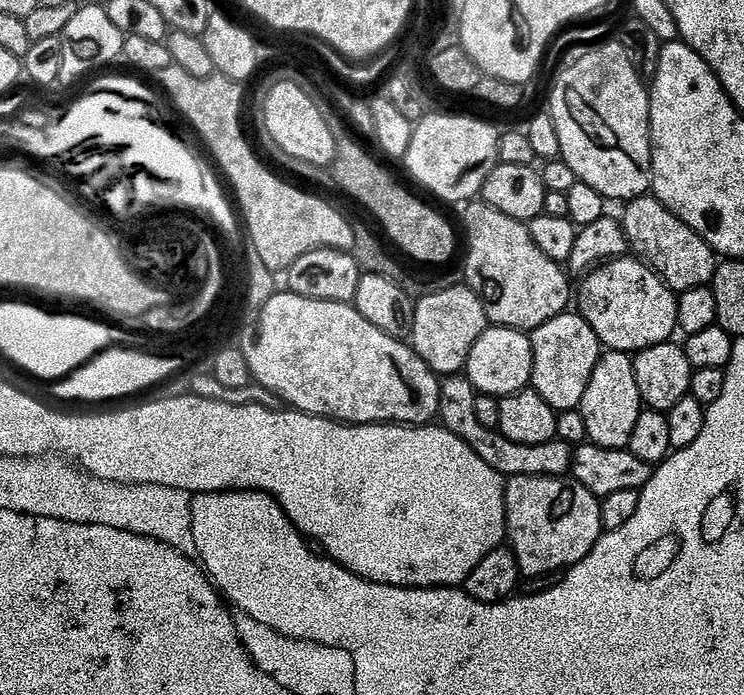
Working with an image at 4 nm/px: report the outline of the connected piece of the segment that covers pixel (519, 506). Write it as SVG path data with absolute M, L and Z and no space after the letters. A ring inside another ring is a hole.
M516 475L505 483L507 537L519 571L525 576L544 576L547 572L565 571L586 559L604 533L601 501L571 477Z

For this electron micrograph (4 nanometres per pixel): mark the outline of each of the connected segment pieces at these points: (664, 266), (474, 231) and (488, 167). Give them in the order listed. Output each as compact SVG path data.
M637 196L627 201L628 208L622 215L624 233L628 247L639 259L643 260L673 292L679 294L695 288L711 285L716 265L717 253L686 222L682 222L655 196Z
M483 202L473 203L469 208L472 209L464 216L464 224L468 227L467 283L480 293L480 299L488 309L489 321L502 328L516 328L520 332L531 333L533 328L542 326L542 322L550 322L550 318L569 311L568 299L572 296L572 288L568 285L569 273L536 245L527 223L510 218L502 210L491 208Z
M428 114L415 125L413 141L403 163L408 165L408 172L428 192L433 192L440 200L448 204L460 204L463 200L472 202L484 191L484 184L490 178L500 159L500 137L492 124L484 120L475 120L472 116L433 116Z

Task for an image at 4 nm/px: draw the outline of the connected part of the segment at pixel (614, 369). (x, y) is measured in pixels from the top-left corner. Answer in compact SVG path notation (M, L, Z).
M605 351L590 378L590 386L586 386L586 394L578 410L582 418L586 418L589 441L600 448L627 449L630 434L634 434L634 426L642 411L642 401L632 362L633 357L629 353Z

